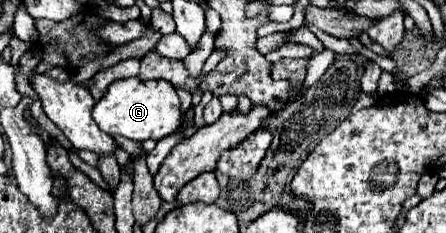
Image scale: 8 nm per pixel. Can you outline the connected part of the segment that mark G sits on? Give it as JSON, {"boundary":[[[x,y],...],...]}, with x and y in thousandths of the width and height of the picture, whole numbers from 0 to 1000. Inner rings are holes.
{"boundary":[[[312,330],[267,339],[253,348],[231,399],[231,416],[209,451],[209,511],[244,579],[276,579],[303,605],[325,597],[357,605],[392,571],[406,536],[401,416],[392,399],[392,373],[365,339],[334,339],[334,348],[321,348]]]}

